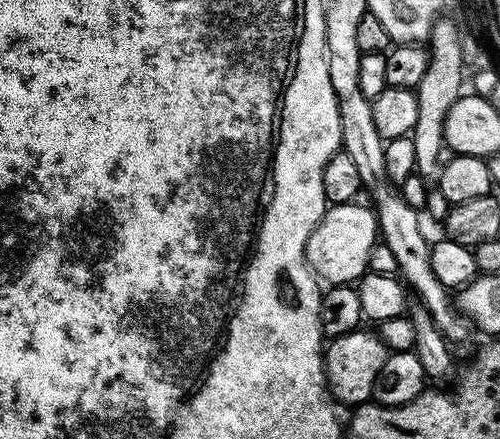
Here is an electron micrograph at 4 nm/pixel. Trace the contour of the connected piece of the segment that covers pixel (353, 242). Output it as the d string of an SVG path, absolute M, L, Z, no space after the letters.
M357 201L331 205L315 226L306 245L306 261L326 284L354 284L369 267L369 256L379 241L378 215Z

